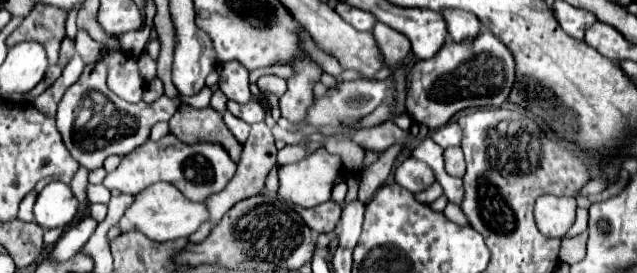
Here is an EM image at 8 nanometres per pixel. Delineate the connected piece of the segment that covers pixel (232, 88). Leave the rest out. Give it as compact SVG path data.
M224 63L218 67L220 73L220 89L224 91L224 95L236 103L250 103L256 101L264 107L266 111L265 123L268 127L273 128L276 122L273 120L271 111L267 108L263 100L250 93L248 87L248 71L240 65L240 63Z

